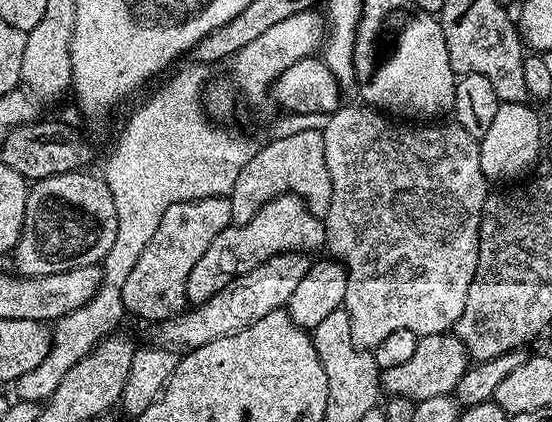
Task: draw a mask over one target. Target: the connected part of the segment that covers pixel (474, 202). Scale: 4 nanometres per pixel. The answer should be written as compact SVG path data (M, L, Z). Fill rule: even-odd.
M342 106L323 121L324 149L326 150L326 170L330 174L332 197L330 210L323 217L324 242L329 252L348 270L344 311L350 318L350 332L361 350L375 350L382 338L394 334L394 330L414 330L421 337L455 329L458 318L466 306L466 294L478 266L478 246L480 245L480 216L484 213L484 203L490 191L490 181L482 172L479 161L480 141L475 140L462 126L455 122L397 122L391 115L371 106L348 108Z

